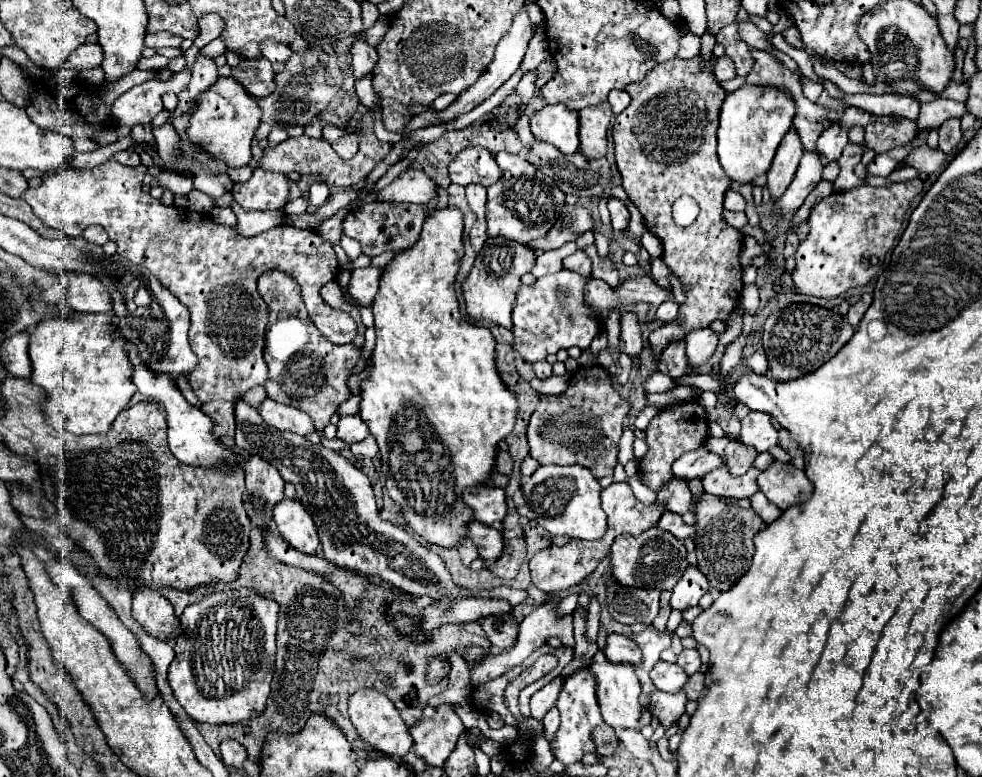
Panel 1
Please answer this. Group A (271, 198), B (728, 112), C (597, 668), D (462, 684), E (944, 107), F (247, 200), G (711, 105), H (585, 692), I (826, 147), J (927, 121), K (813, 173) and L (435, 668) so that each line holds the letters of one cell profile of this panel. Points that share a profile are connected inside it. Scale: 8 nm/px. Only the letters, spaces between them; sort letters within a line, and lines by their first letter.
A F
B
C
D
E J
G
H
I
K
L

